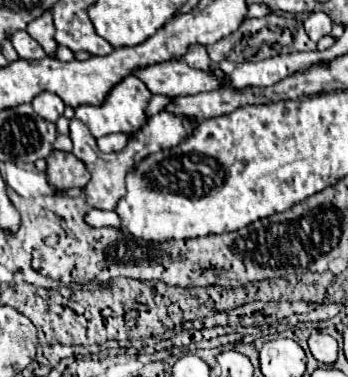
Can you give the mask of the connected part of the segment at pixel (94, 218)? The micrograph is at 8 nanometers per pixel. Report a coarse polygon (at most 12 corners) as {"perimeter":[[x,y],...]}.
{"perimeter":[[89,209],[87,225],[117,227],[121,225],[115,211]]}

